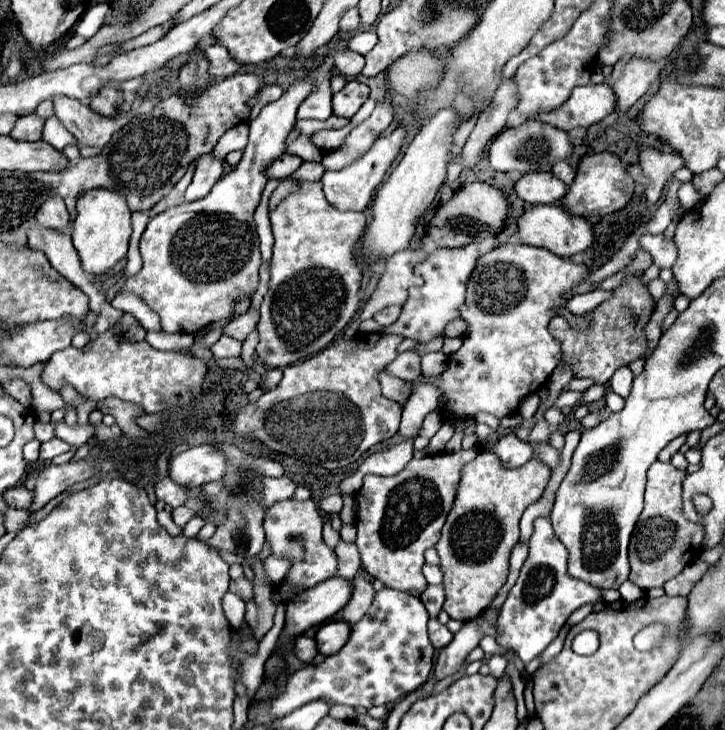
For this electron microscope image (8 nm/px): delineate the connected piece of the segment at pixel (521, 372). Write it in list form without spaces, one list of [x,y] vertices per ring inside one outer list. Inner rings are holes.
[[[504,243],[486,255],[482,255],[470,275],[466,301],[458,309],[460,319],[468,323],[466,335],[462,339],[462,347],[448,357],[444,373],[438,377],[426,377],[420,375],[418,379],[410,381],[410,393],[422,385],[430,383],[440,391],[440,415],[446,415],[448,419],[474,419],[478,413],[490,413],[498,419],[508,417],[510,413],[518,411],[520,401],[542,389],[554,367],[562,361],[562,349],[560,341],[554,339],[548,331],[548,323],[552,317],[562,315],[568,319],[568,323],[576,329],[588,329],[590,317],[588,315],[572,315],[566,309],[570,295],[570,289],[584,281],[584,277],[590,273],[590,269],[584,263],[574,263],[572,259],[564,259],[554,255],[548,249],[522,245],[522,243]]]

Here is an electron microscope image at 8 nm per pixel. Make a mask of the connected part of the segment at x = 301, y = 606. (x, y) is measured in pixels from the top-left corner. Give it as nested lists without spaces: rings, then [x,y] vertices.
[[[332,577],[300,593],[296,601],[290,601],[286,605],[286,625],[280,637],[280,645],[288,645],[306,629],[332,619],[350,601],[352,591],[354,581]]]

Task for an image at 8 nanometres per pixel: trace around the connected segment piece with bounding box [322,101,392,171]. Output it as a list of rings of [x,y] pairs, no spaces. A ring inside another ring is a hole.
[[[380,101],[374,113],[346,137],[340,149],[324,155],[322,159],[324,169],[338,171],[360,159],[360,155],[364,155],[374,145],[374,141],[382,135],[382,131],[390,123],[392,123],[392,105],[388,101]]]

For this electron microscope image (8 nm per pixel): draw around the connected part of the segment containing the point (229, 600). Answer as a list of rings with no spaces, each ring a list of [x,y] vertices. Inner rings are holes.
[[[230,591],[224,595],[224,613],[234,631],[238,631],[244,621],[244,609],[246,609],[246,603],[242,603],[242,599],[238,595],[234,595]]]

